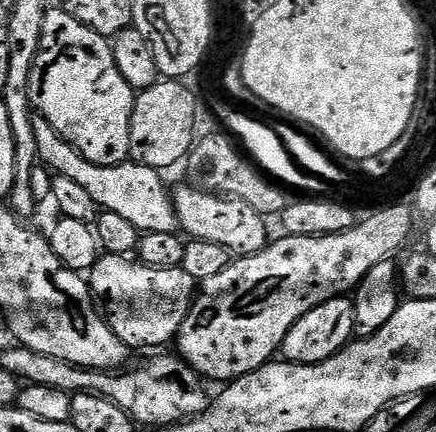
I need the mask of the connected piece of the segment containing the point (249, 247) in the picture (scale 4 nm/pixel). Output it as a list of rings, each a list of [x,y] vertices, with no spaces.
[[[190,185],[182,186],[176,190],[174,188],[173,202],[175,217],[181,231],[183,227],[184,236],[201,241],[213,241],[213,245],[221,245],[235,257],[252,255],[267,246],[268,220],[253,209],[249,209],[249,205],[245,205],[239,199],[213,195],[209,191],[199,191]]]

